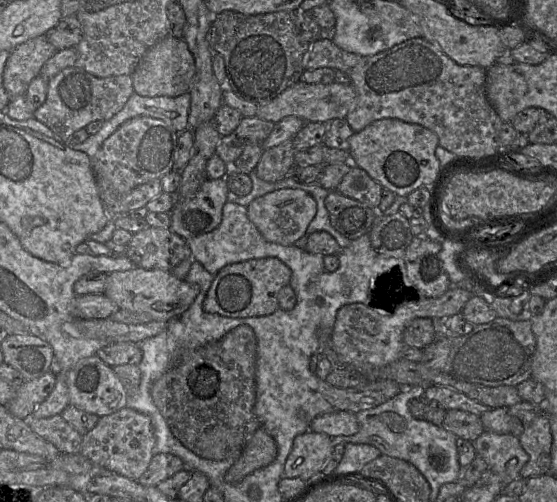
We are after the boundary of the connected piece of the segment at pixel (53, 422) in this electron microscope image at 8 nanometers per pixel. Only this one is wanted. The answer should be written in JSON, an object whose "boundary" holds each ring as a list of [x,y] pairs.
{"boundary":[[[61,414],[39,419],[31,416],[28,423],[37,435],[52,443],[61,453],[80,453],[82,435]]]}

